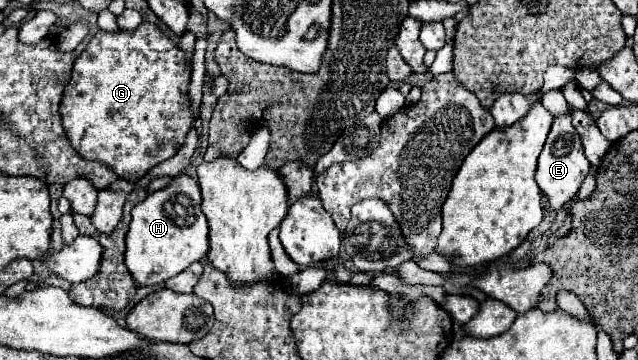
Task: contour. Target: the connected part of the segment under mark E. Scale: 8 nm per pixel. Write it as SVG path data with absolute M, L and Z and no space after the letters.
M570 113L556 117L552 123L552 129L548 133L546 145L538 157L538 167L536 167L536 183L538 183L540 191L548 197L550 207L554 211L558 211L566 201L570 201L576 195L576 191L580 189L582 181L586 179L590 167L592 165L582 151L580 137L578 137L572 121L570 121Z

